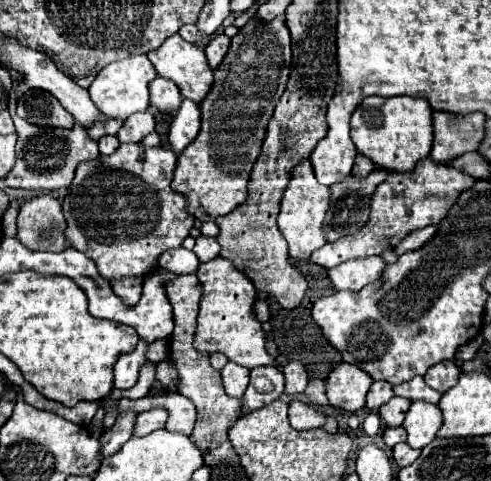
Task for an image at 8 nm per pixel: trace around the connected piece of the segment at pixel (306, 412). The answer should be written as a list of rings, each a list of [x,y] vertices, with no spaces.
[[[292,400],[290,408],[288,408],[288,418],[290,424],[298,430],[310,430],[310,428],[322,428],[326,422],[326,416],[322,412],[318,412],[314,406]]]

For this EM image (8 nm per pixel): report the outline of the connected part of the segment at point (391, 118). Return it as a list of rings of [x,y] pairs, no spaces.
[[[370,96],[352,114],[352,142],[374,166],[390,172],[410,172],[432,150],[432,108],[424,98]]]

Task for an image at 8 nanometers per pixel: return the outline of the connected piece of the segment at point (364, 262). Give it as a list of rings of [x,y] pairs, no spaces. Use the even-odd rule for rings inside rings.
[[[374,256],[374,258],[360,258],[360,260],[344,262],[342,266],[328,270],[328,276],[336,290],[358,292],[364,286],[378,282],[384,268],[386,268],[386,262],[380,256]]]

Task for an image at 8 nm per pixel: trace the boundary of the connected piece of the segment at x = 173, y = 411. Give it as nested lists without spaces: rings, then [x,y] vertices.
[[[164,392],[164,394],[148,394],[144,396],[142,402],[134,402],[134,400],[118,400],[116,402],[116,412],[146,412],[152,408],[164,408],[168,412],[168,422],[166,422],[166,430],[168,432],[180,432],[190,436],[194,430],[194,422],[196,422],[196,408],[192,402],[188,402],[184,396],[174,394],[174,392]]]

